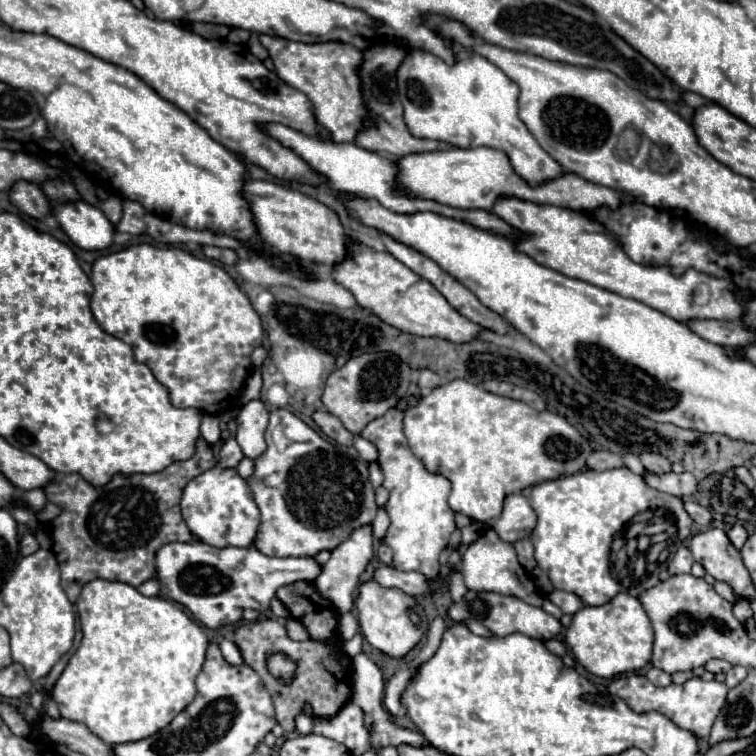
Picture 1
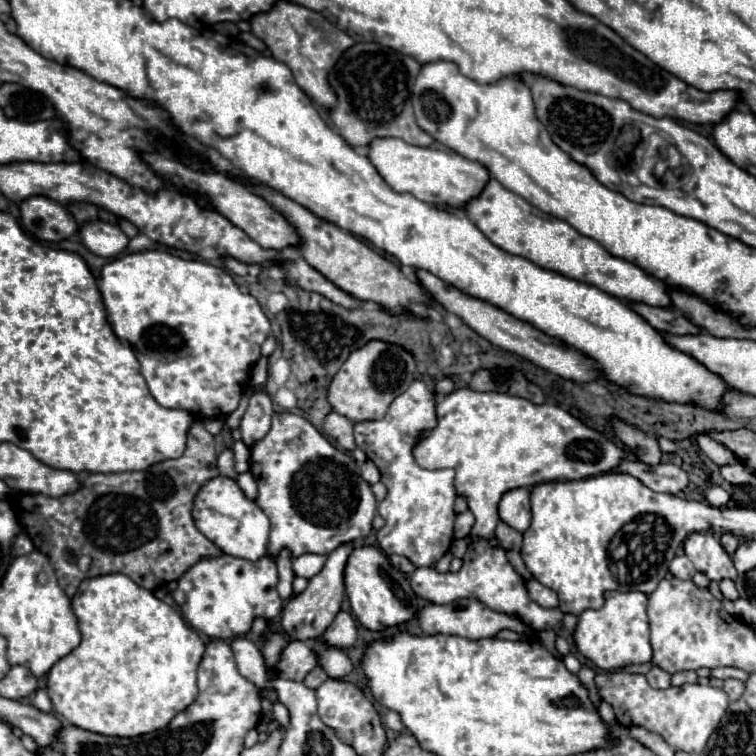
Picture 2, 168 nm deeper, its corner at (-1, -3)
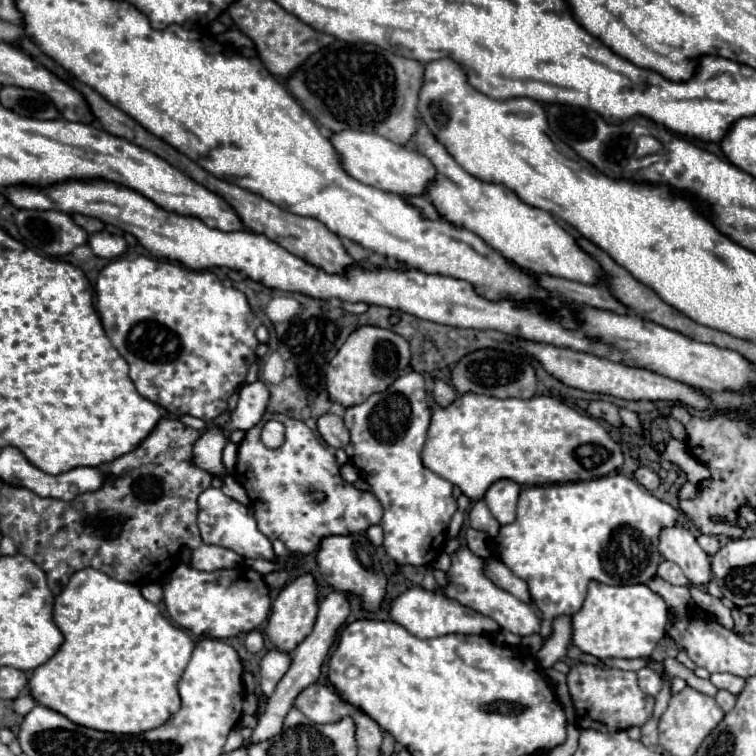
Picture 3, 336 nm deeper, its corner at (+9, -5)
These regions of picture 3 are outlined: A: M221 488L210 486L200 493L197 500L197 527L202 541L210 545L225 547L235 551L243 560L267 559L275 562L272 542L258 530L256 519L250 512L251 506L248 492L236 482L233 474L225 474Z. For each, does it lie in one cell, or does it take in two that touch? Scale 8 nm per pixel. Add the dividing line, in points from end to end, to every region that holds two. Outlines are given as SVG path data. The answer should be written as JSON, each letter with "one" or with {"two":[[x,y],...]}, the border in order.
{"A":{"two":[[221,487],[221,490],[228,496],[241,502],[248,508]]}}

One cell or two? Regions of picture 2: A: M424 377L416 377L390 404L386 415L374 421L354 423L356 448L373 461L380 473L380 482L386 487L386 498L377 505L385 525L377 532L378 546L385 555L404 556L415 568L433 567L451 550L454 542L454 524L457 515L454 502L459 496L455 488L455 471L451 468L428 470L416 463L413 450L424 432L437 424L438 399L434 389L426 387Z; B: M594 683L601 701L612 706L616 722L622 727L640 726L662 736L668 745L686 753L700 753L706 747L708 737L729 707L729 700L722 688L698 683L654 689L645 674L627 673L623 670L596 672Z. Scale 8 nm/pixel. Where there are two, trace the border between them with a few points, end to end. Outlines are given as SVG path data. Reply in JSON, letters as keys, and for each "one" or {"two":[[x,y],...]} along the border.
{"A":"one","B":"one"}

